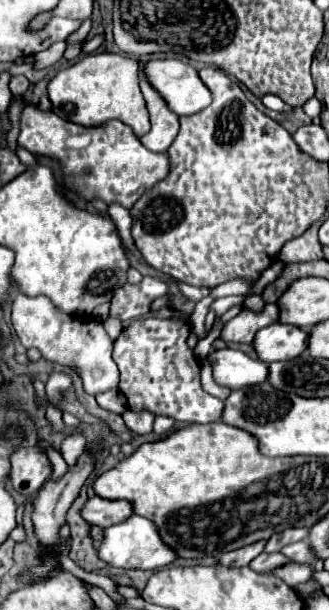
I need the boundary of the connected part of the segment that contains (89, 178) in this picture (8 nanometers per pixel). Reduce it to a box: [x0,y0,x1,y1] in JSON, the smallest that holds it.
[19,105,169,209]

